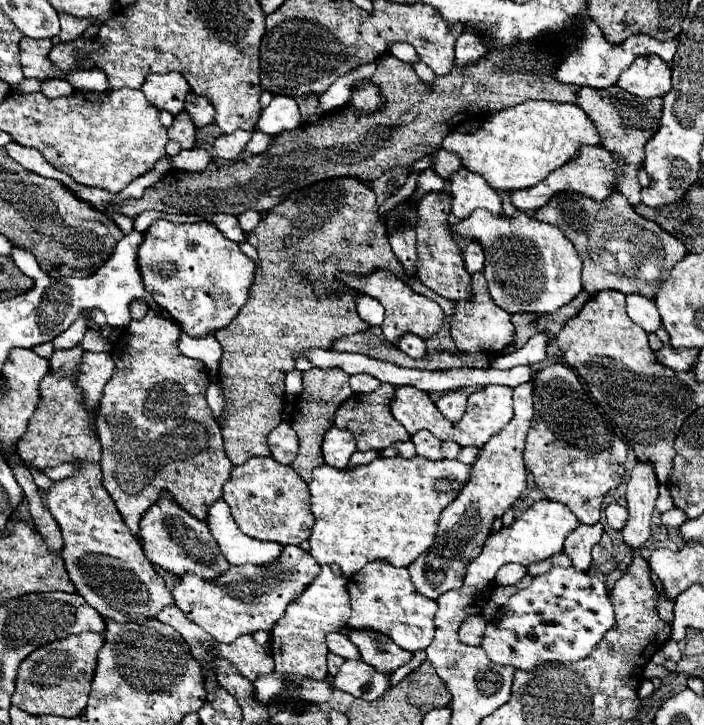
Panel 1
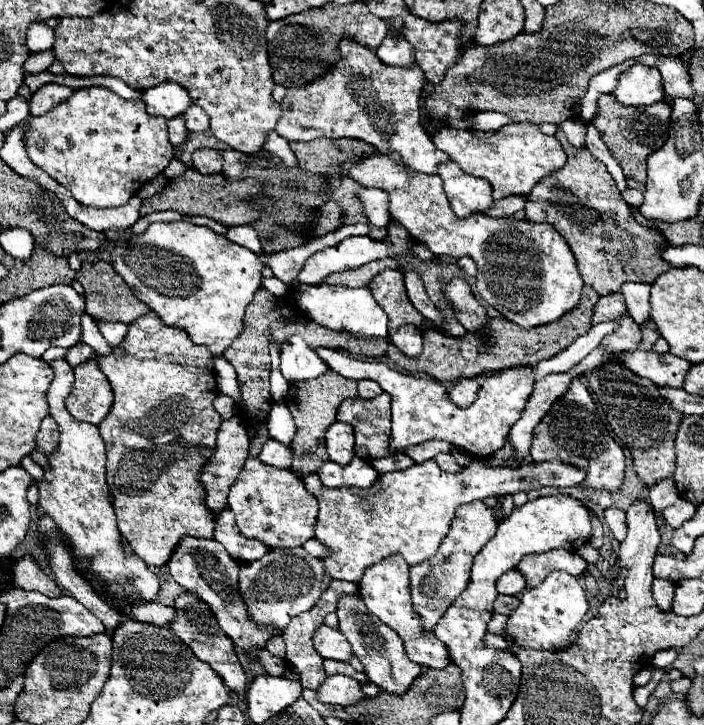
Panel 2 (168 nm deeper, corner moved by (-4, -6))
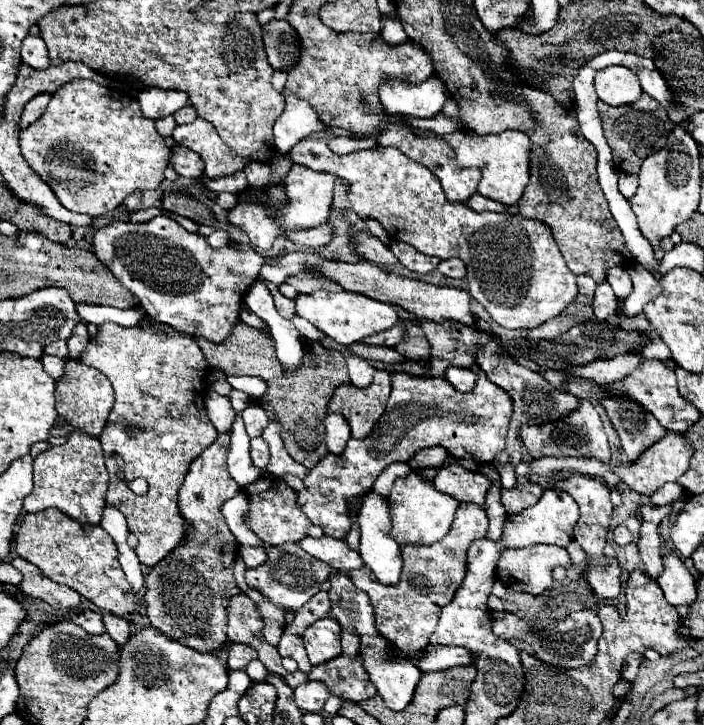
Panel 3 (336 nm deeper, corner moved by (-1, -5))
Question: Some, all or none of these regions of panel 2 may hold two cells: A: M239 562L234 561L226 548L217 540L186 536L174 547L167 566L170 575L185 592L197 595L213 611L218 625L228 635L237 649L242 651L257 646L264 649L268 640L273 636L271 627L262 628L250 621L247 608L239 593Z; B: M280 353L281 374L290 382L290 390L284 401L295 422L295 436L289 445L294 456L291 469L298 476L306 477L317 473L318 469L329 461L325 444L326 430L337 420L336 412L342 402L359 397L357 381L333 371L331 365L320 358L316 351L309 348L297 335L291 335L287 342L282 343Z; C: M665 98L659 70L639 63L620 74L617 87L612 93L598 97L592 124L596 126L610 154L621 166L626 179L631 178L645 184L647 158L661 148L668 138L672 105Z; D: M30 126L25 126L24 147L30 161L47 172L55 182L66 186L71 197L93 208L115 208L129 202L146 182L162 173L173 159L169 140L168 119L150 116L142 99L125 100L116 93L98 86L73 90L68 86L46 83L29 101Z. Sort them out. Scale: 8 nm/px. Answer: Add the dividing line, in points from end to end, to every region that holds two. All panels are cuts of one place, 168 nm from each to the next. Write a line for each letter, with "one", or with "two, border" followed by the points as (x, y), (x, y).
A: one
B: two, border (332, 372), (311, 379), (290, 383)
C: two, border (610, 93), (626, 105), (649, 105), (655, 101), (664, 100)
D: two, border (73, 92), (42, 115), (30, 117)

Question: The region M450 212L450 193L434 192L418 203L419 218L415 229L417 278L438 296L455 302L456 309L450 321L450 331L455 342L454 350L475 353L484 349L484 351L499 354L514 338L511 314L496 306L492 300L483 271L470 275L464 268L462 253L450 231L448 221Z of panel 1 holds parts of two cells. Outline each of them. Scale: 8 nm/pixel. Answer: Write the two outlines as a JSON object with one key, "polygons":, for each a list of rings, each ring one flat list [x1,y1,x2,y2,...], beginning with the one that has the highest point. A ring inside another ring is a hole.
{"polygons":[[[434,192,418,203,418,222,416,232,417,278,424,286,431,288,438,296,458,301,472,299,470,273,464,268,462,253,453,240,448,214,451,212,450,193]],[[483,271,471,275,471,277,472,299,455,302,456,309,451,316,450,331,455,342,454,350,475,353,484,349,484,351,499,354,514,338,511,314,496,306,492,300]]]}

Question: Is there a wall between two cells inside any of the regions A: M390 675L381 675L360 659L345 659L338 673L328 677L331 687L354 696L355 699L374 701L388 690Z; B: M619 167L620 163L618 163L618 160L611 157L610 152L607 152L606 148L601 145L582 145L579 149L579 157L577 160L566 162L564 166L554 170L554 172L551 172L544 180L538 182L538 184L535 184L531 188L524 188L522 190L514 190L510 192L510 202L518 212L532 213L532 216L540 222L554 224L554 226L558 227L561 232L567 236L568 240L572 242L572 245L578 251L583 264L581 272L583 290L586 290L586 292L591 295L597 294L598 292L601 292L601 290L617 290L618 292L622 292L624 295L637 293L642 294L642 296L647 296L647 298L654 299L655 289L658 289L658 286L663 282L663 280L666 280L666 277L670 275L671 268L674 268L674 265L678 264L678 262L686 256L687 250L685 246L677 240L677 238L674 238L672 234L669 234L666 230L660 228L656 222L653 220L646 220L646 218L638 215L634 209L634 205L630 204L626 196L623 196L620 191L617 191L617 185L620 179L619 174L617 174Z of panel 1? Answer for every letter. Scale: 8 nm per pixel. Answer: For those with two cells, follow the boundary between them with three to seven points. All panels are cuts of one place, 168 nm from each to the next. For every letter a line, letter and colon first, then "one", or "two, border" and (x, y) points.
A: one
B: two, border (616, 191), (612, 191), (599, 200), (578, 191), (560, 190), (531, 212)

